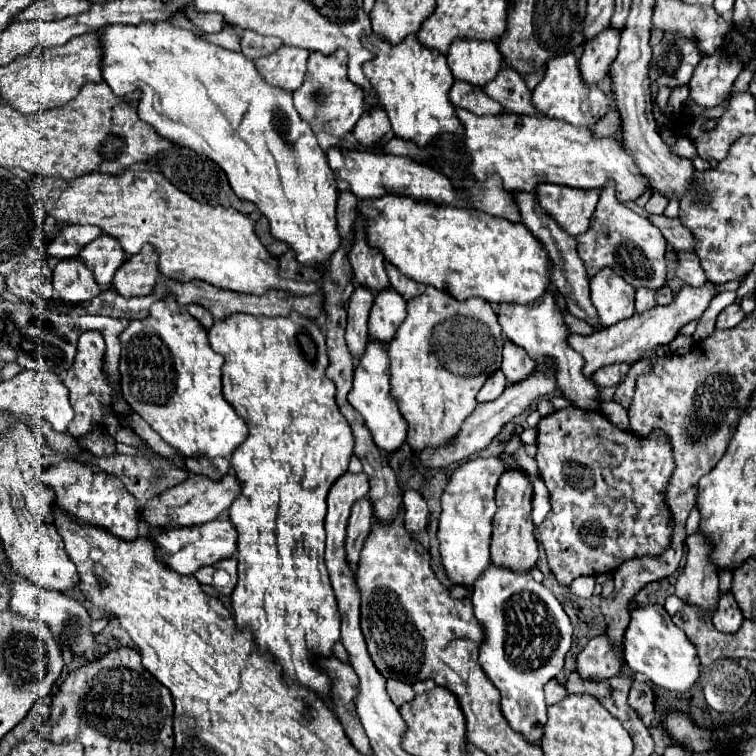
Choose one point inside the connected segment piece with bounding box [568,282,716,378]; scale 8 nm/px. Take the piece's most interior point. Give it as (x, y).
(631, 339)

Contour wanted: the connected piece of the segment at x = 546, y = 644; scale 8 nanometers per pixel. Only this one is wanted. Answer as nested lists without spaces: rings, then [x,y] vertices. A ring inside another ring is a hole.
[[[490,564],[478,576],[474,584],[474,592],[472,592],[472,604],[474,604],[474,614],[478,622],[486,630],[486,640],[480,648],[480,666],[486,672],[486,676],[494,682],[494,686],[498,686],[502,694],[500,704],[502,704],[502,712],[508,724],[516,732],[522,732],[530,742],[538,744],[544,734],[542,728],[546,724],[546,702],[544,702],[542,688],[564,666],[564,656],[572,644],[570,618],[566,616],[554,592],[550,592],[546,586],[536,582],[530,572],[516,572],[516,570],[494,566],[494,564]]]

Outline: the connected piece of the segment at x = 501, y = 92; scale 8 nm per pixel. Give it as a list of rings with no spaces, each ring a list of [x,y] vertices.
[[[502,68],[494,80],[490,80],[482,88],[492,100],[504,106],[506,112],[528,114],[528,116],[544,116],[532,104],[532,92],[526,88],[522,76],[512,68]]]

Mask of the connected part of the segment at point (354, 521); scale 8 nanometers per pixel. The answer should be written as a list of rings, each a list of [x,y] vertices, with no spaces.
[[[360,498],[352,506],[352,514],[346,528],[346,544],[344,544],[348,566],[352,572],[358,568],[358,556],[360,556],[360,550],[368,536],[370,526],[372,526],[372,504],[368,498]]]

